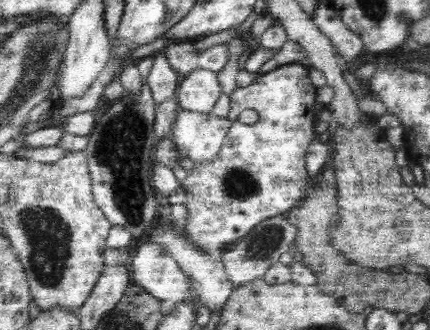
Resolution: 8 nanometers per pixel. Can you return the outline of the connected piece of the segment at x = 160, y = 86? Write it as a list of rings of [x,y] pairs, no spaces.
[[[164,50],[153,55],[153,64],[147,82],[157,104],[169,97],[176,96],[177,74],[168,62]]]

